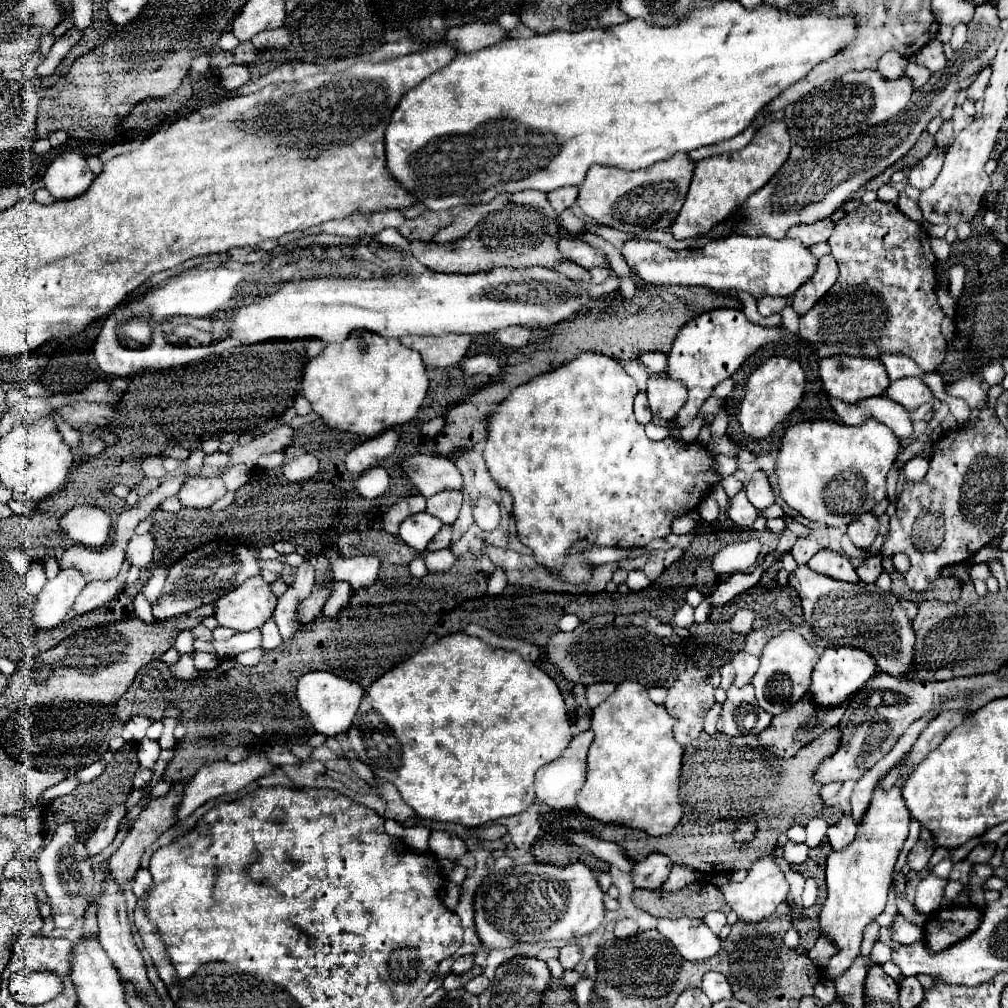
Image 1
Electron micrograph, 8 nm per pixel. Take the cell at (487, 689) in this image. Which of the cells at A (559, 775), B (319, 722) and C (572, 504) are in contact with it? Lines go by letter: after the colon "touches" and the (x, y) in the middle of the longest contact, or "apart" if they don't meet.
A: touches (546, 764)
B: touches (357, 710)
C: apart

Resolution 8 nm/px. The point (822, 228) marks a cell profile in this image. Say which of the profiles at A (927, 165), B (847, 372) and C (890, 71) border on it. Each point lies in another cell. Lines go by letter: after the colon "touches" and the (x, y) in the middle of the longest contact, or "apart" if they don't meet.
A: apart
B: apart
C: apart

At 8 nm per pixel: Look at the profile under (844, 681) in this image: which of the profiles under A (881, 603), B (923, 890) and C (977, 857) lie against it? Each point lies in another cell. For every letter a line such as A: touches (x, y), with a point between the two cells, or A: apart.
A: touches (859, 648)
B: apart
C: apart

